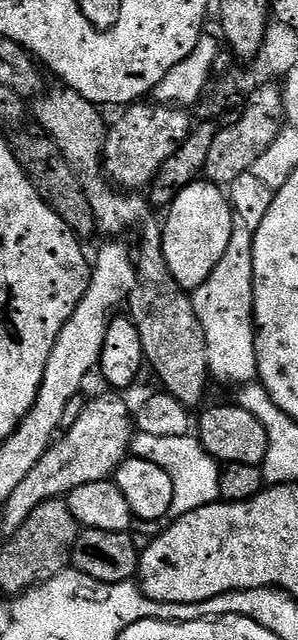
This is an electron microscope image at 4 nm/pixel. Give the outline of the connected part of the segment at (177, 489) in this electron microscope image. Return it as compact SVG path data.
M137 432L133 435L131 450L136 457L159 465L164 472L171 476L174 485L174 502L171 514L174 519L183 517L187 512L195 512L199 508L222 501L222 463L210 456L203 448L201 439L192 433L183 436L147 436Z

